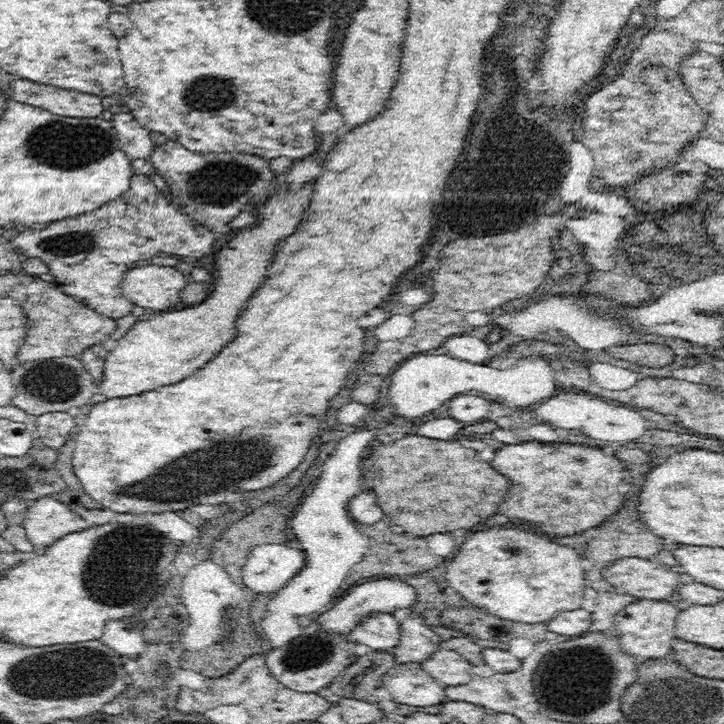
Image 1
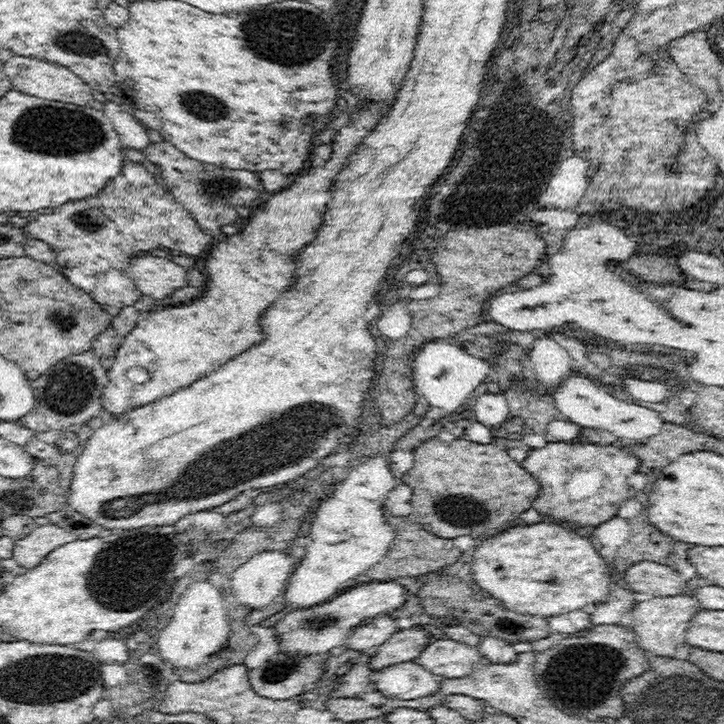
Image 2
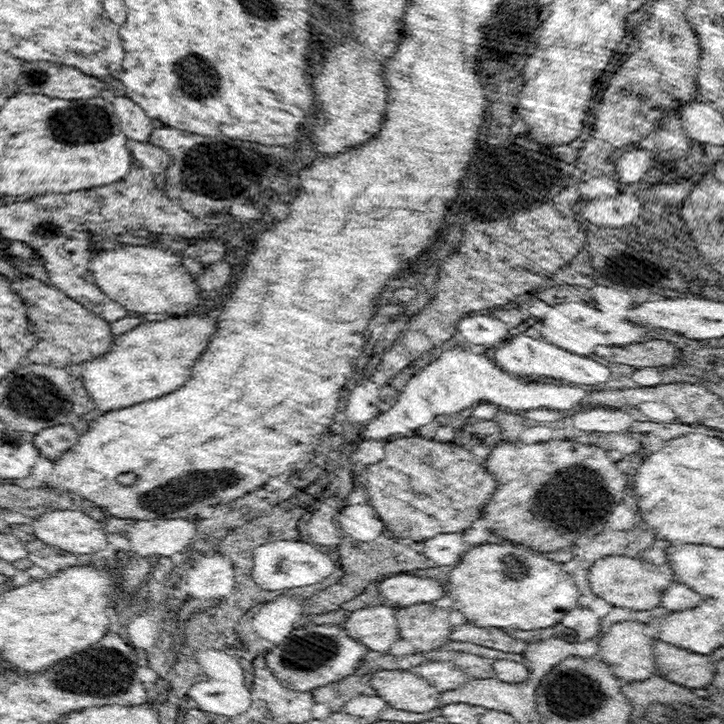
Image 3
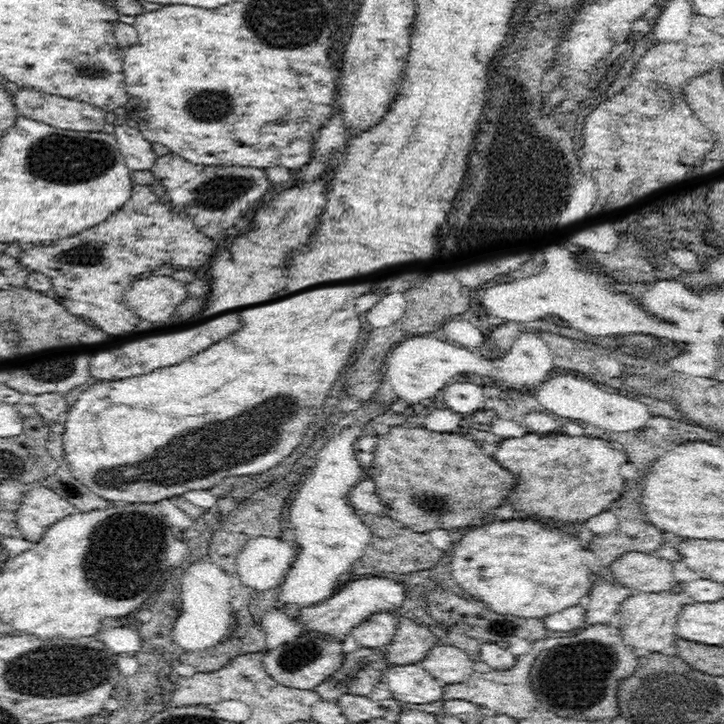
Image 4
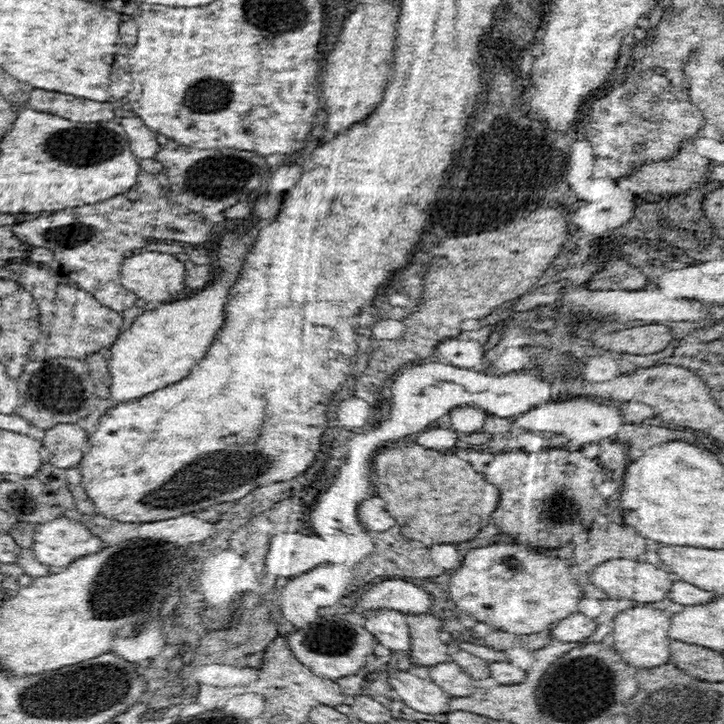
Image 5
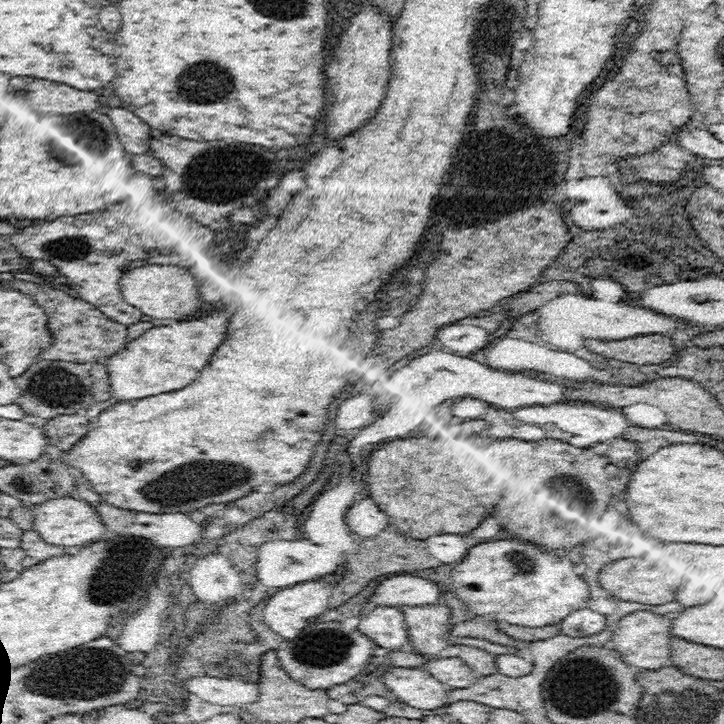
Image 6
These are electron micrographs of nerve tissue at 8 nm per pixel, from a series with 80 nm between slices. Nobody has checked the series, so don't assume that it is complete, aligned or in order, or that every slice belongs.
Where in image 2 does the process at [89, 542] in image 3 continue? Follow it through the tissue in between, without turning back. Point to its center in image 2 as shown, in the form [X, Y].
[31, 550]

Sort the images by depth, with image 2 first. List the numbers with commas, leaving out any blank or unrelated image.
2, 4, 1, 5, 6, 3

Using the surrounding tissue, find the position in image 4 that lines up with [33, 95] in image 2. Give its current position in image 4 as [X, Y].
[45, 125]

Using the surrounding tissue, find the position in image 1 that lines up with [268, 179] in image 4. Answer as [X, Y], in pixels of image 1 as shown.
[266, 172]

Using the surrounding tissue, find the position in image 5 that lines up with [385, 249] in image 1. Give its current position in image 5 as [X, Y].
[373, 247]

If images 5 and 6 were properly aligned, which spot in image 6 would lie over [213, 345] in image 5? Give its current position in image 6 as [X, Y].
[218, 359]

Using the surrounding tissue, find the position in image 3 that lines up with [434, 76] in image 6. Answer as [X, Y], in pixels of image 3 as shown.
[441, 97]

